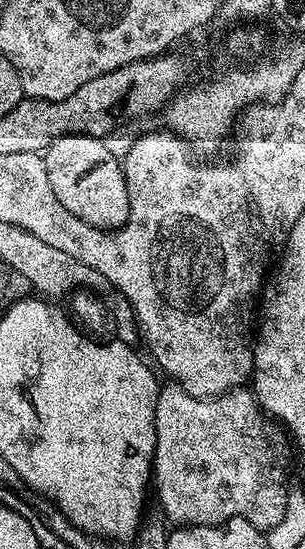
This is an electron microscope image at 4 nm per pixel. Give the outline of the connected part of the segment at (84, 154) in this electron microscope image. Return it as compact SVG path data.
M93 135L56 138L45 150L44 160L50 187L70 213L104 230L124 226L129 219L129 191L121 162L103 138Z

